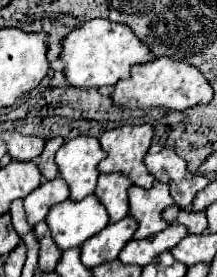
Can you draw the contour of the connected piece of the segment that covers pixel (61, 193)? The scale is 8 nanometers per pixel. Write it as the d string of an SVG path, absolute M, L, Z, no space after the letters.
M60 176L54 180L46 180L42 182L42 186L38 186L34 192L30 192L24 198L24 208L26 208L26 216L30 220L30 224L38 224L38 220L44 220L50 212L50 208L54 204L60 204L62 200L66 200L70 196L70 188L66 184L66 180L62 180Z

